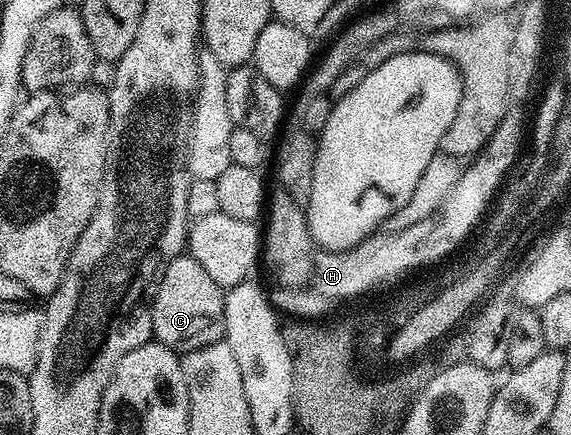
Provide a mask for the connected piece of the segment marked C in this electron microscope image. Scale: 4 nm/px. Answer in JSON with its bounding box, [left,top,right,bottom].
[149,255,225,354]

